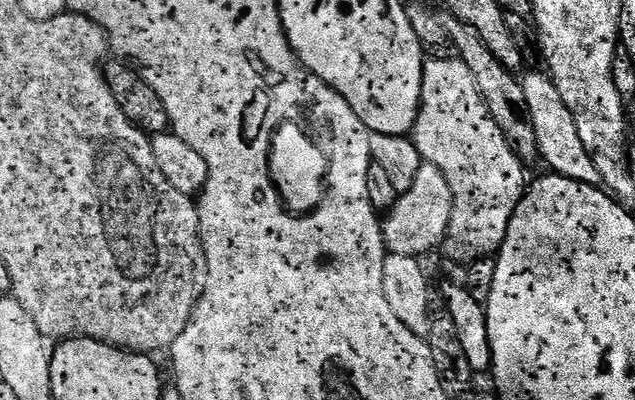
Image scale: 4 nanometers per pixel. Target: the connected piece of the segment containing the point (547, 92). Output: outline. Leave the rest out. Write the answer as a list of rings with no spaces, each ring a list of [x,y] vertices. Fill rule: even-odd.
[[[542,70],[529,71],[522,76],[521,82],[525,89],[525,101],[529,101],[529,111],[533,113],[533,127],[537,129],[537,141],[534,146],[543,154],[544,161],[551,166],[548,168],[554,174],[564,175],[578,183],[602,184],[605,176],[583,143],[577,121],[565,105],[565,101],[561,101],[561,93],[557,93],[550,74]]]

